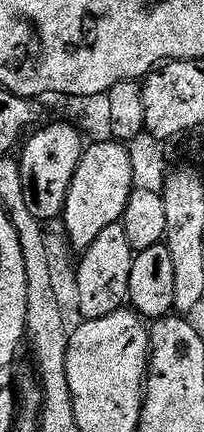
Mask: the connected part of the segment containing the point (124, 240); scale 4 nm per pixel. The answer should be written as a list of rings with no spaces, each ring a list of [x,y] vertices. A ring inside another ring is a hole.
[[[122,222],[109,225],[82,252],[83,260],[79,263],[79,272],[75,275],[75,291],[79,294],[79,311],[84,320],[97,317],[109,317],[109,313],[124,310],[128,302],[129,273],[133,269],[133,261],[137,252],[129,245],[129,237],[125,237]]]

